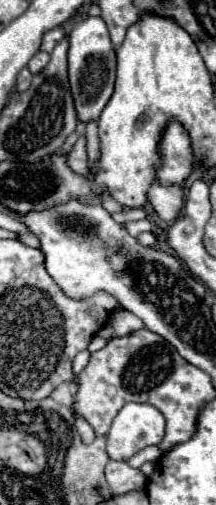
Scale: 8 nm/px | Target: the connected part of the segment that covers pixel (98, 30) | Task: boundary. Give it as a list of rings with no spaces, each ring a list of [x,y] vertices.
[[[88,17],[76,23],[68,39],[70,39],[68,75],[70,75],[72,95],[74,95],[78,119],[88,123],[90,119],[100,117],[100,111],[112,97],[114,79],[116,79],[116,51],[114,51],[114,45],[110,41],[110,35],[102,17]]]

